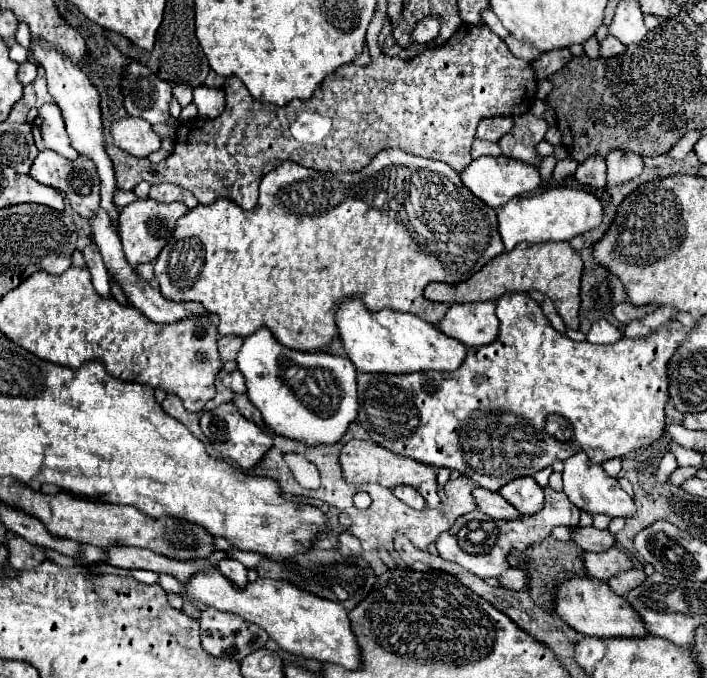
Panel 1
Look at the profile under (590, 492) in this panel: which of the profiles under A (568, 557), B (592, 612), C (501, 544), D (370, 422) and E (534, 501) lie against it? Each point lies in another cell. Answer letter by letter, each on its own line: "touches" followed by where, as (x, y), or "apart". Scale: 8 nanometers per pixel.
A: apart
B: apart
C: touches (570, 500)
D: touches (585, 452)
E: apart

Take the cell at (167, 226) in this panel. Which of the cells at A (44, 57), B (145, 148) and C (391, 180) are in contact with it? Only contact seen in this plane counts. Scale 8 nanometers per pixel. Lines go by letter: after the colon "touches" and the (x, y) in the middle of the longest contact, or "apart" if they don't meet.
A: touches (118, 219)
B: apart
C: touches (172, 234)

